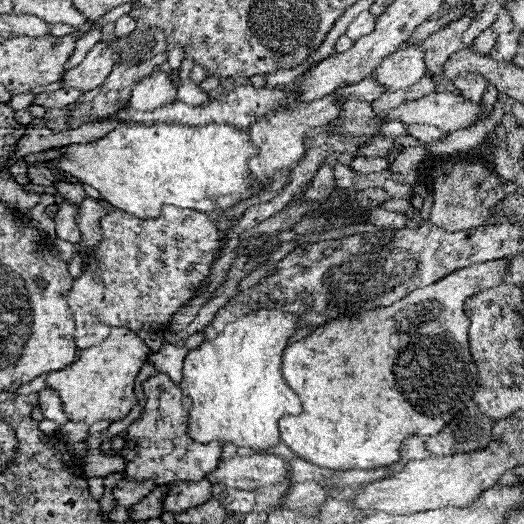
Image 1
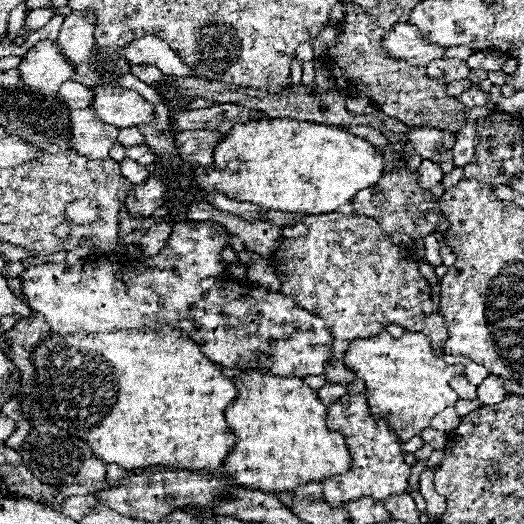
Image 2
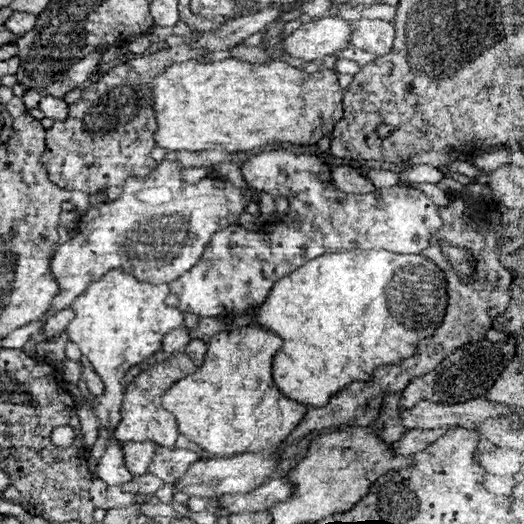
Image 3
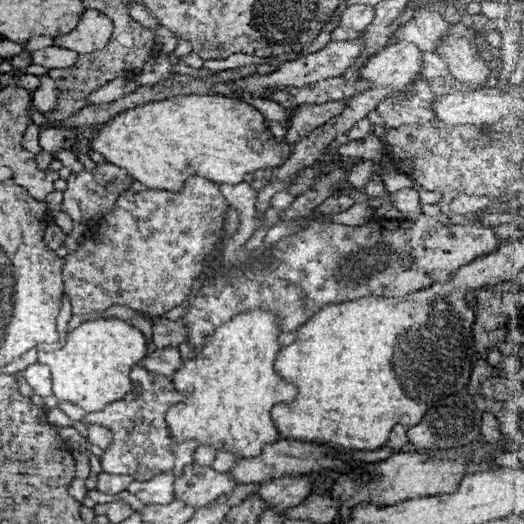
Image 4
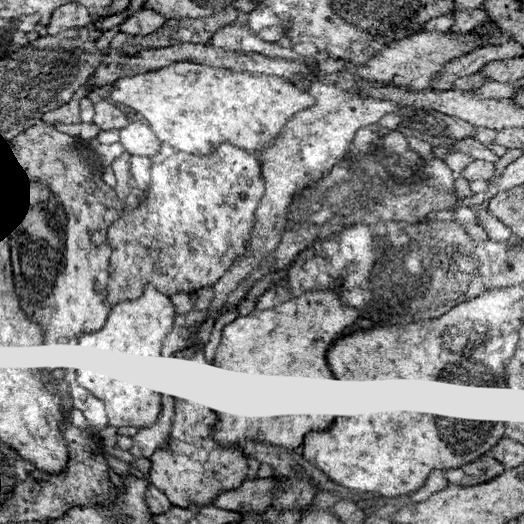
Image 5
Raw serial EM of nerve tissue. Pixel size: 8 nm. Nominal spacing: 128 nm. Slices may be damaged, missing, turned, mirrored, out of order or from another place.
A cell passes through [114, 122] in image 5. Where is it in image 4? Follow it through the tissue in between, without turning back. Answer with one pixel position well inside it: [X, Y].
[52, 140]

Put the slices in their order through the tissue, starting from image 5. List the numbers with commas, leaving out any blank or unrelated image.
5, 1, 4, 2, 3

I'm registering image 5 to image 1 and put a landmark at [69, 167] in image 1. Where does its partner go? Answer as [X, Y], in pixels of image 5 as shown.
[138, 107]

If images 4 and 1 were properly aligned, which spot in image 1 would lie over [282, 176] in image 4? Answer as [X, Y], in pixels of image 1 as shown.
[289, 202]

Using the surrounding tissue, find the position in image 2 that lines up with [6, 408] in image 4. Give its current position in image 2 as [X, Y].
[502, 418]

